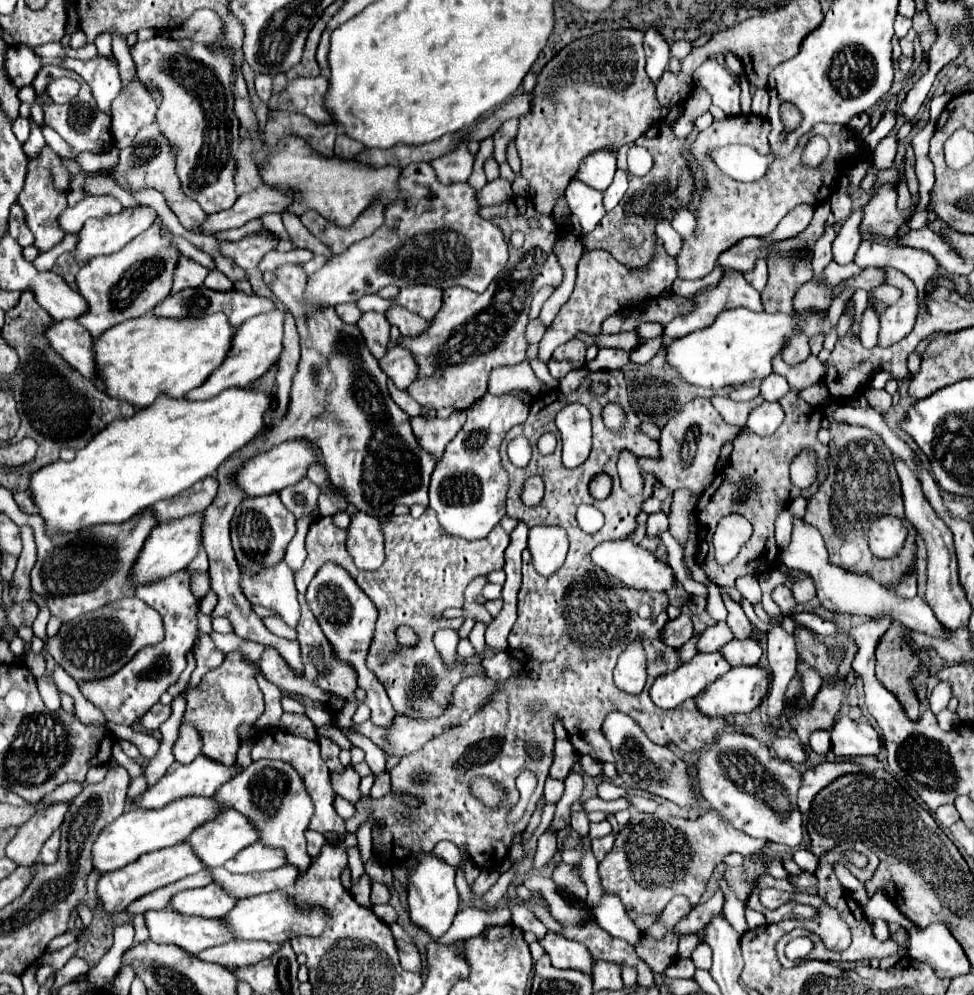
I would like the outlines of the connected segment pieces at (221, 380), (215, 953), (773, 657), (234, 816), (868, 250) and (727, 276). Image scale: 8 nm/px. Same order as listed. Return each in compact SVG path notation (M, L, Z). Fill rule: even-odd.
M273 308L273 312L267 312L267 314L261 314L261 316L247 320L245 324L241 324L235 330L231 350L227 352L227 358L221 362L221 366L215 368L211 372L211 376L201 386L187 392L185 398L187 400L207 400L207 398L217 396L219 392L223 392L227 388L245 388L245 386L253 384L279 358L279 354L283 350L281 338L283 338L283 310Z
M231 940L221 946L213 946L213 948L207 948L205 952L199 952L197 958L203 962L219 964L227 970L233 970L233 968L257 964L257 962L273 956L273 952L277 952L277 950L279 950L279 944L271 944L271 942Z
M761 604L755 606L755 614L759 616L759 620L771 624L767 632L767 660L769 660L769 666L773 668L773 686L769 694L767 714L769 714L771 726L779 726L777 718L783 712L783 696L797 668L795 638L793 634L787 634L779 624L775 624L775 618L769 616Z
M221 812L217 820L209 820L209 824L201 824L195 832L189 834L189 846L197 854L197 858L213 868L223 866L229 858L233 858L239 850L259 840L259 832L249 820L237 812Z
M863 240L855 264L861 268L867 266L891 266L901 270L905 276L909 276L918 289L919 312L925 309L923 298L925 297L925 286L931 278L937 276L935 268L937 262L927 250L919 248L907 248L907 246L889 246L877 240Z
M727 268L725 272L723 272L723 276L721 276L721 280L719 280L719 284L715 286L715 288L711 288L711 290L707 290L707 292L703 292L703 294L697 294L695 298L693 298L693 310L691 312L687 312L687 314L683 314L683 316L677 316L675 320L671 320L669 324L665 324L663 326L663 336L665 338L683 338L685 334L691 334L691 332L695 332L695 330L699 330L699 328L705 328L705 326L709 326L709 324L713 324L713 320L717 318L717 314L721 312L721 310L727 310L727 308L749 308L749 310L753 310L753 312L761 312L763 310L763 304L761 304L761 296L759 296L759 292L743 278L743 274L741 272L737 272L737 270L731 270L731 268Z

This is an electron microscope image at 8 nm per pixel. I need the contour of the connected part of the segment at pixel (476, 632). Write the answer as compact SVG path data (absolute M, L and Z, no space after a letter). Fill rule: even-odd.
M477 622L472 631L469 634L469 640L475 648L477 648L477 656L473 656L471 658L467 658L464 660L465 664L470 663L481 663L484 655L484 647L485 647L485 631L486 625L483 622Z

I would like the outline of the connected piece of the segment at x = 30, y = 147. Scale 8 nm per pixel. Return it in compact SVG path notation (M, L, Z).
M31 120L31 136L23 144L23 150L25 150L27 156L37 156L43 146L45 146L45 140L43 140L43 134L41 134L41 126Z

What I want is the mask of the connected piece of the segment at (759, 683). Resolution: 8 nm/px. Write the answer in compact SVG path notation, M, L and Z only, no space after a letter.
M737 666L731 668L729 672L725 672L725 676L717 678L713 684L709 684L709 688L705 688L705 692L701 692L701 696L695 696L695 704L701 710L701 714L709 716L709 718L727 718L729 714L747 714L751 710L755 710L769 686L769 676L765 672L765 668L759 666Z

